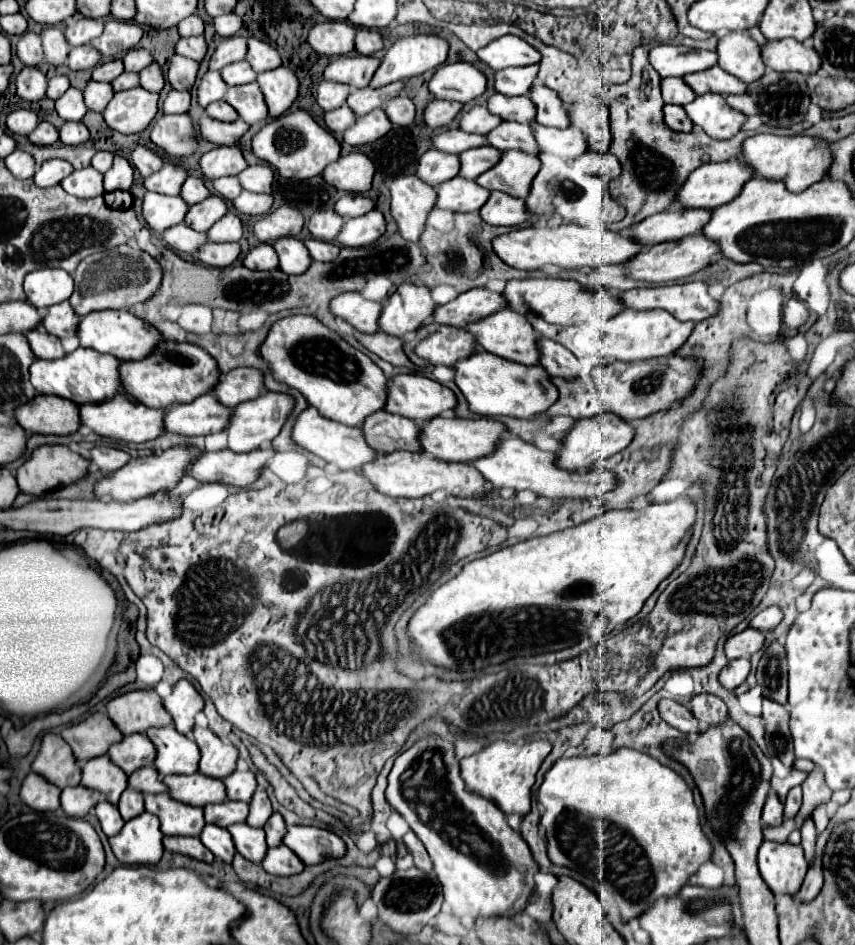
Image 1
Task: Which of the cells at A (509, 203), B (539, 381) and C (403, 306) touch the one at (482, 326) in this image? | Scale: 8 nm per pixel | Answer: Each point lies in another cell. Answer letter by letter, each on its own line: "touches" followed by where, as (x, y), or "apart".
A: apart
B: touches (506, 358)
C: apart

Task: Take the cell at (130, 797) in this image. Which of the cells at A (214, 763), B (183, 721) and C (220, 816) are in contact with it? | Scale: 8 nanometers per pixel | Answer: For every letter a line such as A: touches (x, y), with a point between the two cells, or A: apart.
A: apart
B: apart
C: apart

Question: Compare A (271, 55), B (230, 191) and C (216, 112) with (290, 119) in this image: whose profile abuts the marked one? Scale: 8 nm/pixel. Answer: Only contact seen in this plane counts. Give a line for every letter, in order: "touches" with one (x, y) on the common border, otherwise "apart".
A: apart
B: apart
C: apart

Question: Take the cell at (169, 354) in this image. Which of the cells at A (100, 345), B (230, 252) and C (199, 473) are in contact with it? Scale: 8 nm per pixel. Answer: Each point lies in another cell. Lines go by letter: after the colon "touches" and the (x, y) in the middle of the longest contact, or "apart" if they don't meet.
A: touches (144, 356)
B: apart
C: apart

